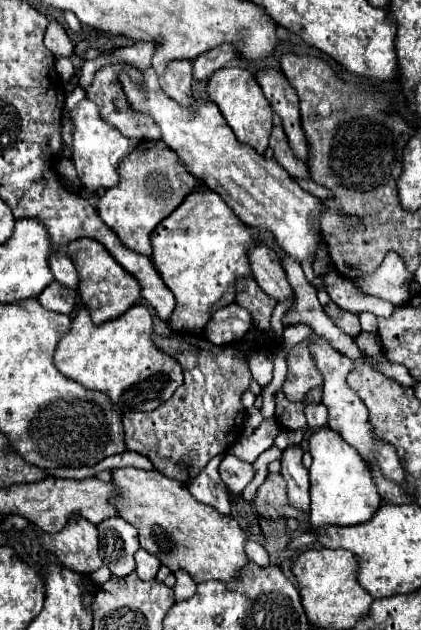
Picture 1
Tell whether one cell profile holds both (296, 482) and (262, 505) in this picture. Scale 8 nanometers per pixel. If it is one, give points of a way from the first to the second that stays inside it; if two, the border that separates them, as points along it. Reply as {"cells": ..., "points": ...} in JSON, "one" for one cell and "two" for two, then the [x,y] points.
{"cells":"two","points":[[280,472],[286,483],[286,494],[288,497],[289,505],[301,511],[302,514],[306,514],[307,517]]}

